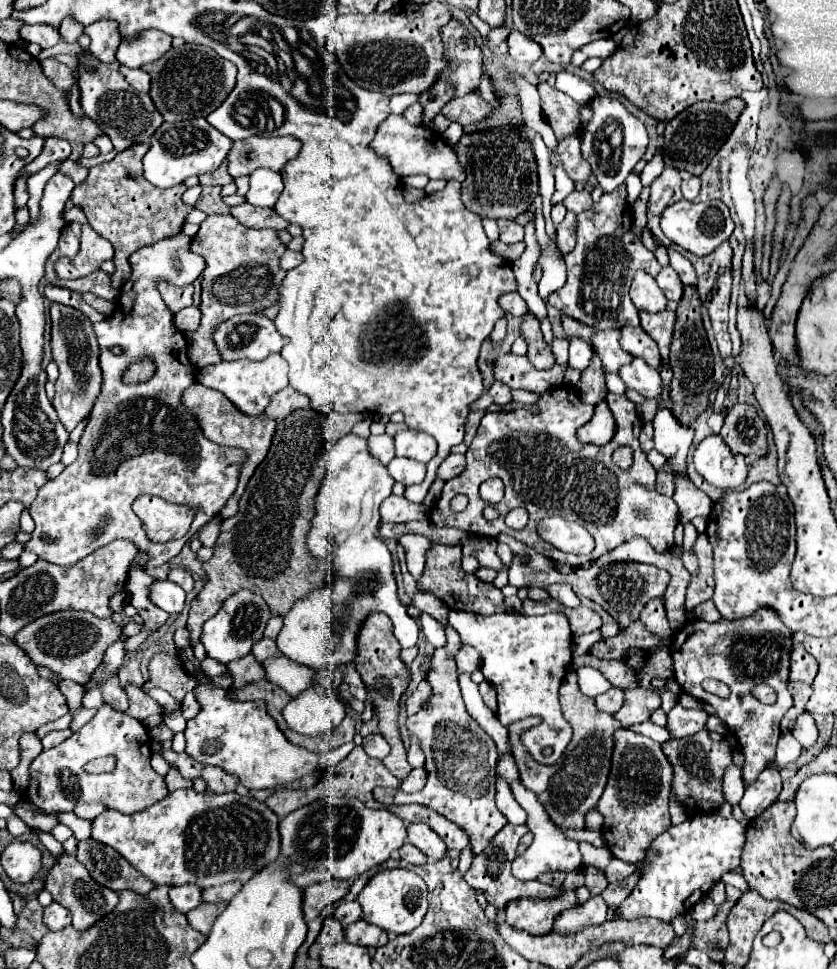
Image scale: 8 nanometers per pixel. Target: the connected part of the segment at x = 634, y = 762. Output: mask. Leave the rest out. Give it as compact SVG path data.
M620 728L614 734L614 756L608 786L598 802L598 810L604 816L604 840L612 856L636 864L642 862L650 842L660 836L670 822L668 814L668 796L672 784L672 766L666 760L662 746L646 736Z

